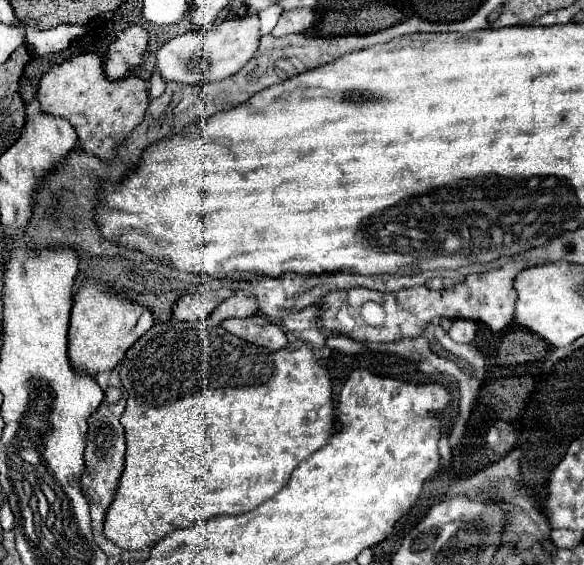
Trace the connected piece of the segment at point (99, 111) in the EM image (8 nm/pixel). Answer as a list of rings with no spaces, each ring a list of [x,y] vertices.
[[[93,53],[77,55],[61,65],[55,65],[39,81],[41,111],[67,117],[79,135],[83,151],[95,153],[101,159],[113,157],[113,147],[119,145],[133,127],[143,121],[149,107],[149,83],[137,75],[109,81],[105,75],[105,59]]]

